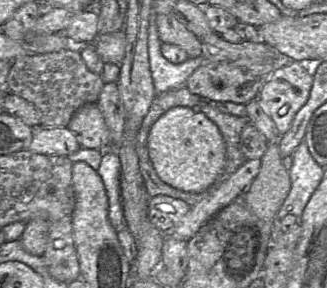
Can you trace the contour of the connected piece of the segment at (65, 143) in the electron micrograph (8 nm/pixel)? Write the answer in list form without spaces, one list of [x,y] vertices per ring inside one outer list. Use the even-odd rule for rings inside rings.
[[[34,127],[32,141],[28,147],[35,153],[68,156],[81,147],[68,127]]]

